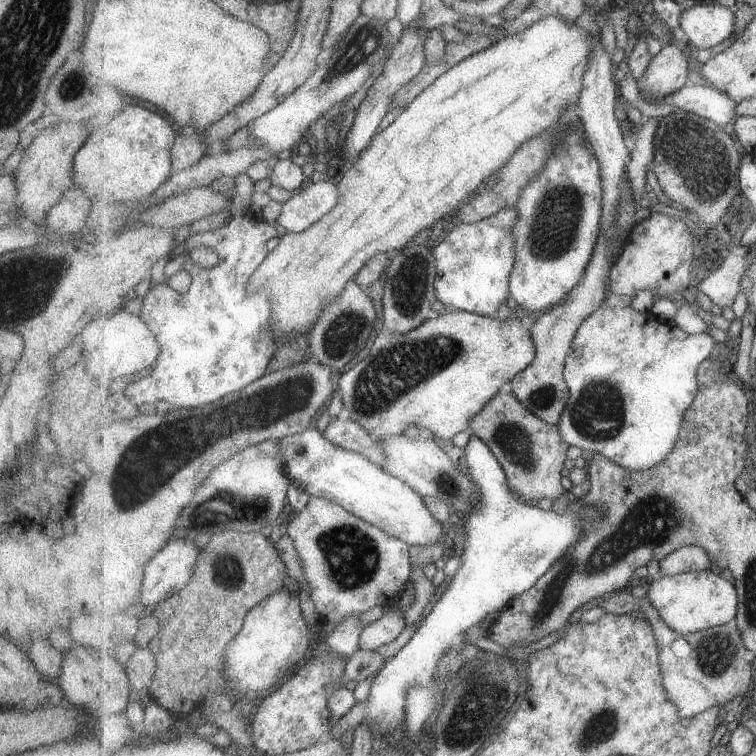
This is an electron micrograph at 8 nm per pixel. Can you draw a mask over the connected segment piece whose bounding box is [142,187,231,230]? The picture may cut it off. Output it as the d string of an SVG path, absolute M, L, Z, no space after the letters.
M201 187L182 193L174 193L162 203L151 207L142 223L158 226L163 230L177 229L179 226L191 225L206 216L229 210L231 199L221 191L211 187Z

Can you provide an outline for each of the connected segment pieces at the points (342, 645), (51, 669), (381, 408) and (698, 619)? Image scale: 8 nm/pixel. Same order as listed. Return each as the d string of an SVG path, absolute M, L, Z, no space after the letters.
M349 615L340 620L327 638L330 650L335 650L341 657L349 658L355 650L360 648L360 636L364 628L359 615Z
M35 639L28 646L26 653L39 674L42 674L47 680L52 678L57 680L63 654L55 650L47 639Z
M452 309L443 315L433 316L431 320L426 320L421 326L405 334L381 330L375 338L375 344L372 343L371 346L373 348L369 358L353 366L345 376L341 376L337 384L341 384L345 406L351 410L347 418L366 428L376 440L403 435L403 430L411 424L415 424L417 428L418 426L428 428L443 440L451 440L459 432L469 432L470 422L474 416L481 413L486 404L495 398L503 384L511 382L517 374L531 366L537 352L532 334L525 331L519 317L512 315L502 321L496 317Z
M718 570L689 571L647 580L649 604L659 611L669 628L679 634L693 634L717 625L733 623L738 615L739 595L735 583L721 577Z

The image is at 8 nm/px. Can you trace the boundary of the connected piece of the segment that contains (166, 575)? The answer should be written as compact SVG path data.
M177 538L169 542L147 566L141 602L155 606L159 600L178 593L194 574L199 552L193 540Z

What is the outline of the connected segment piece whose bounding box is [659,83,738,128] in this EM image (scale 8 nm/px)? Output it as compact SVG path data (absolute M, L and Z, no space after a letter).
M687 84L681 90L666 96L659 104L671 104L679 111L695 113L701 118L716 122L718 125L731 128L737 118L737 103L731 95L721 92L711 84Z

